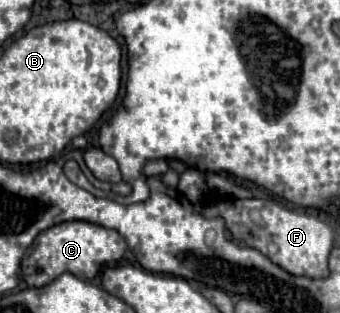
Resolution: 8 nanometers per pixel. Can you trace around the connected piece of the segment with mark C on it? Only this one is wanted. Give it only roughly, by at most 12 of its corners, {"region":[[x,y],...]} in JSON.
{"region":[[68,221],[38,235],[22,259],[30,287],[66,271],[94,279],[122,259],[118,231]]}

